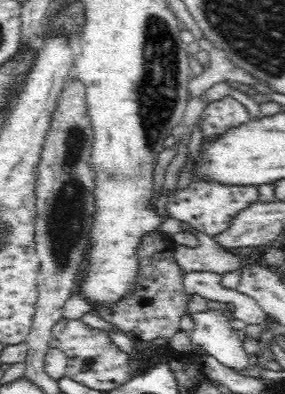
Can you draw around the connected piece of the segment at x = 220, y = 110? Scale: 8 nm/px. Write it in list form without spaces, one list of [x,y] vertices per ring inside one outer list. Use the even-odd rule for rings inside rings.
[[[225,96],[221,100],[208,103],[201,115],[201,132],[204,137],[212,137],[218,131],[224,131],[230,126],[240,125],[250,117],[247,108],[240,102]]]

